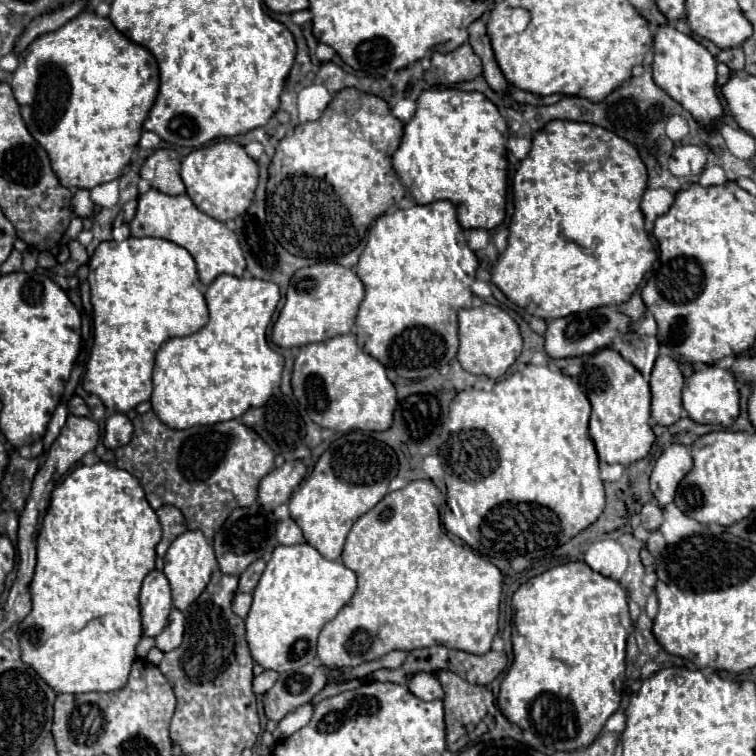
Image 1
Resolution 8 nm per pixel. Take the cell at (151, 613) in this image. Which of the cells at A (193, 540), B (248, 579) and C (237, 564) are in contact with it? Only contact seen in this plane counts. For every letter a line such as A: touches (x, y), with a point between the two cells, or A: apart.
A: touches (169, 586)
B: apart
C: apart

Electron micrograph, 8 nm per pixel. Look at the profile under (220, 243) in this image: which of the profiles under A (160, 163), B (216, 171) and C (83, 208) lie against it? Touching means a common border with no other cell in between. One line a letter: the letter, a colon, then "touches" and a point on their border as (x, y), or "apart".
A: touches (167, 193)
B: touches (203, 211)
C: apart

